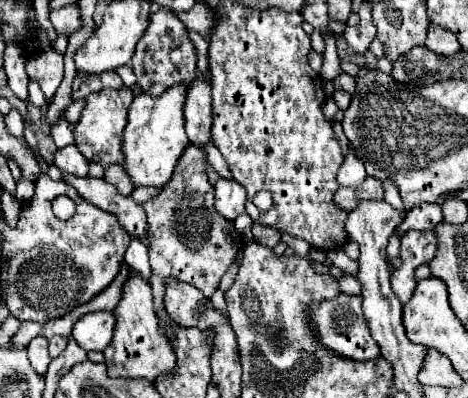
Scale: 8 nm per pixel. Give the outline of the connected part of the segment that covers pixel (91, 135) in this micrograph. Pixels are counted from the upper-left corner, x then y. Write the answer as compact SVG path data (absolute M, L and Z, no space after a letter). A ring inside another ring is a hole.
M127 87L125 89L101 89L85 97L81 119L75 123L75 129L73 129L75 145L79 147L79 151L83 151L85 159L99 163L103 167L111 163L119 163L123 159L121 135L127 123L127 109L131 101L133 101L133 93Z

